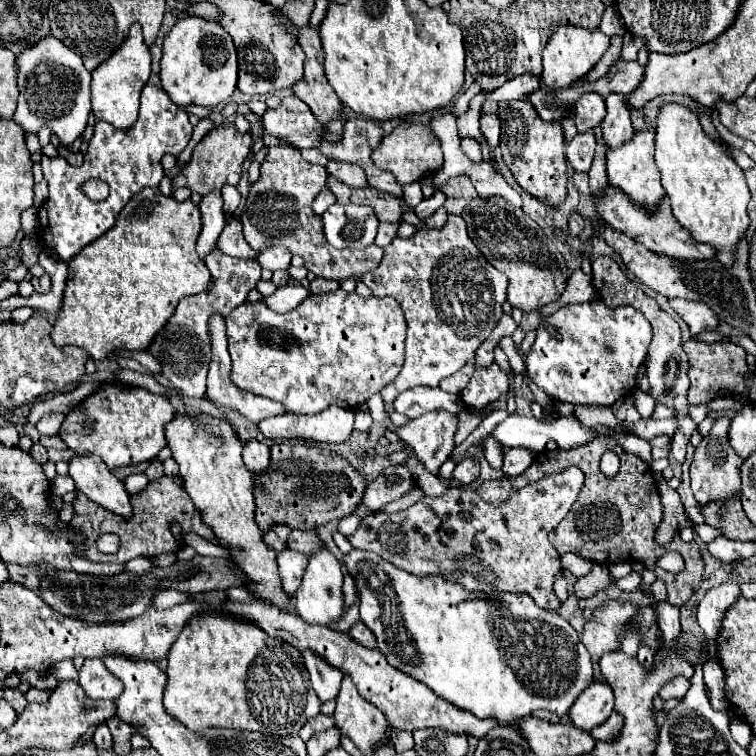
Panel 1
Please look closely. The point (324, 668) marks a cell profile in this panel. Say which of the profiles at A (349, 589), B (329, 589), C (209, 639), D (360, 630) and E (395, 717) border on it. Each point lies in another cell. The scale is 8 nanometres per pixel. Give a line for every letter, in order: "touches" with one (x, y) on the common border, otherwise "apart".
A: apart
B: apart
C: touches (309, 678)
D: apart
E: touches (324, 659)

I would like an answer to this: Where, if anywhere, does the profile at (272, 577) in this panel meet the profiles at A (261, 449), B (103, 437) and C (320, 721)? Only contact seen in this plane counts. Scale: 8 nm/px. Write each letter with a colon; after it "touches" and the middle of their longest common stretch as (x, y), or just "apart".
A: touches (244, 461)
B: touches (164, 427)
C: apart

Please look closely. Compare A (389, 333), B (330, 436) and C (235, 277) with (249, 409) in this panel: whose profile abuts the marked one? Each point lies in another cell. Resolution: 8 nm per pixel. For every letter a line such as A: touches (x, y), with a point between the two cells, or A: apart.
A: touches (238, 386)
B: touches (271, 416)
C: touches (211, 349)

